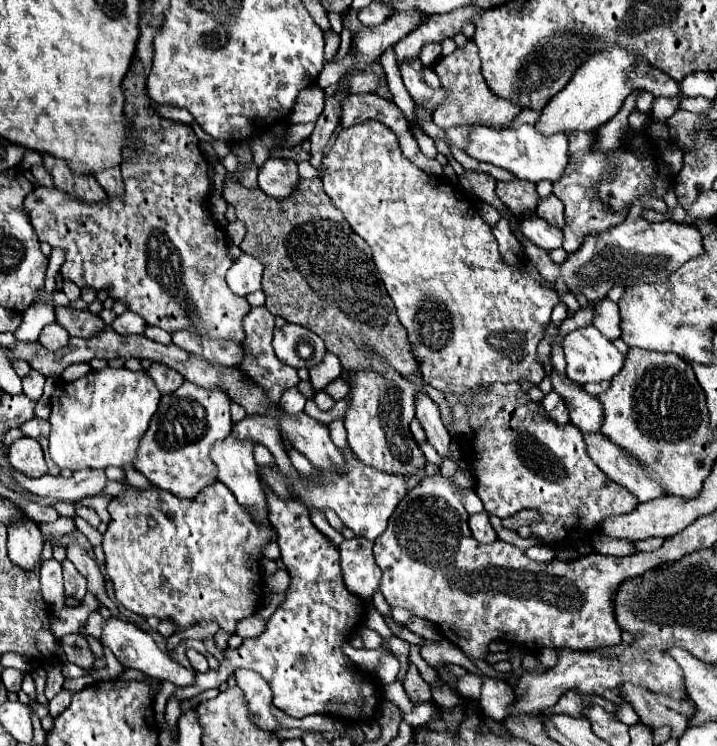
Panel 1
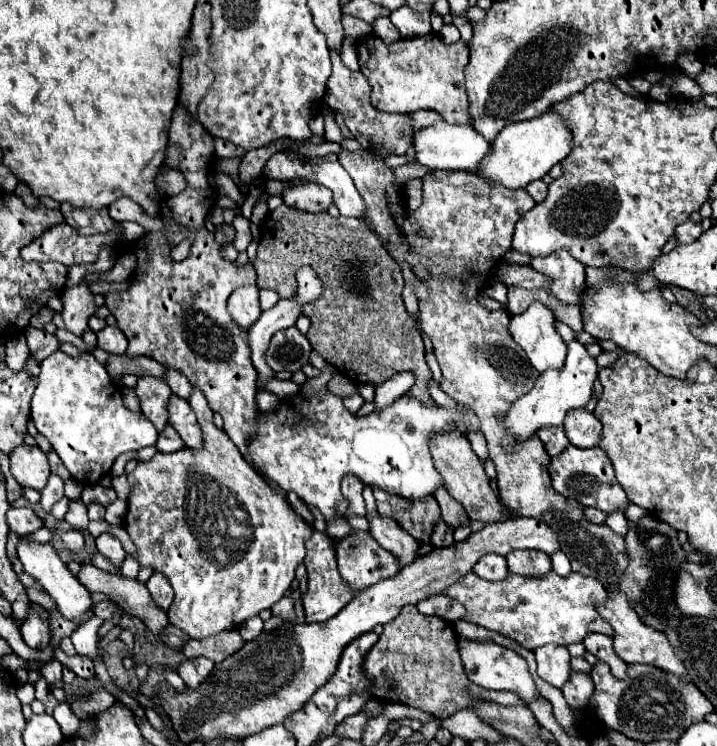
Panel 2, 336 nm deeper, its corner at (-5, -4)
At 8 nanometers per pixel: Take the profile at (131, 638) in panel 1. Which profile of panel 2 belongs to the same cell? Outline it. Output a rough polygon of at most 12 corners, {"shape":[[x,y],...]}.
{"shape":[[18,543],[24,571],[76,621],[92,605],[52,543]]}

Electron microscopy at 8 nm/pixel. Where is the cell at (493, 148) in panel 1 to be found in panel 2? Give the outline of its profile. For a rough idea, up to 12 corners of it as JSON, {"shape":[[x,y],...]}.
{"shape":[[438,121],[416,131],[414,159],[476,171],[490,143],[472,125]]}

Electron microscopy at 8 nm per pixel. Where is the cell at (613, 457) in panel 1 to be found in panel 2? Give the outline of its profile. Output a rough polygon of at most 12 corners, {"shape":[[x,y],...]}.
{"shape":[[570,409],[564,433],[576,447],[598,447],[600,421],[586,409]]}

